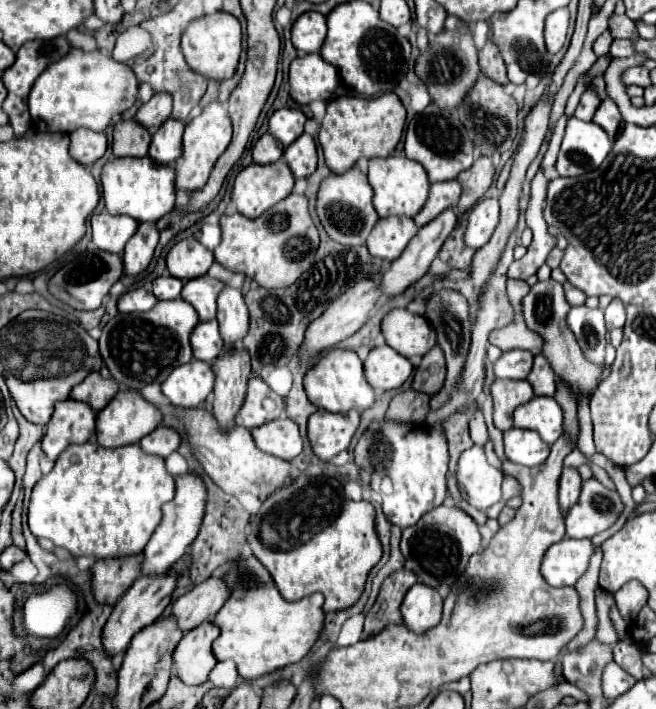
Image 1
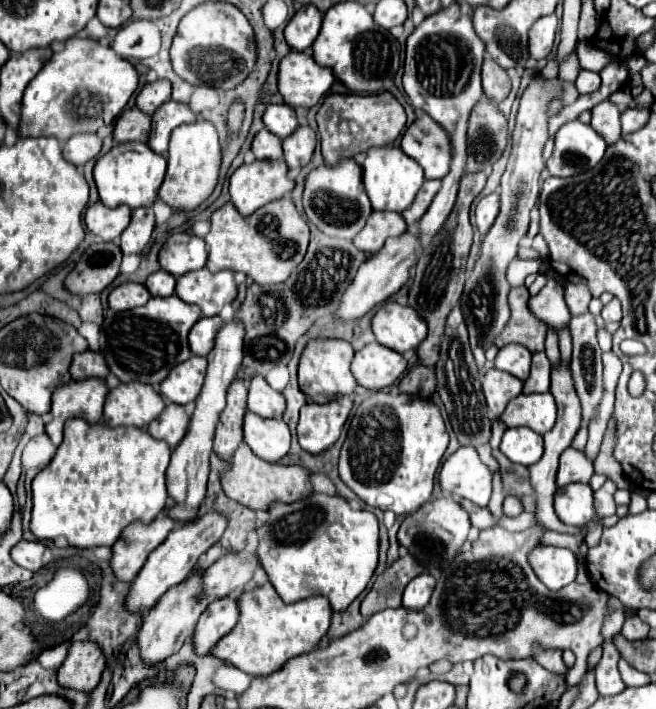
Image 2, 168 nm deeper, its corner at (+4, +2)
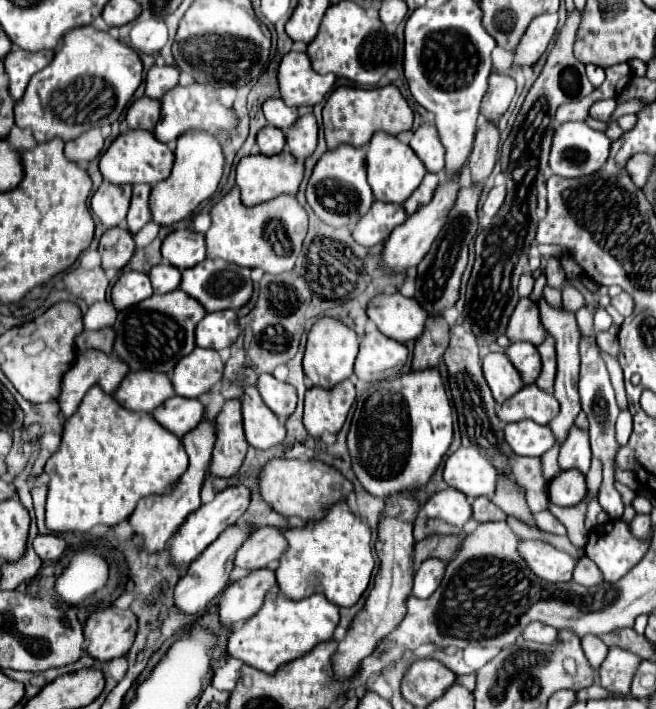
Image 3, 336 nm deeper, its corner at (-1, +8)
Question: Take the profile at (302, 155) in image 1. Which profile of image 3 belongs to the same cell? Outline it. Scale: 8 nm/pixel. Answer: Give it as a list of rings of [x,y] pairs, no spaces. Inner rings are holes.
[[[307,113],[307,115],[299,117],[293,123],[293,127],[287,131],[285,139],[287,139],[287,145],[289,145],[291,153],[297,159],[309,157],[317,147],[317,121],[315,121],[313,113]]]

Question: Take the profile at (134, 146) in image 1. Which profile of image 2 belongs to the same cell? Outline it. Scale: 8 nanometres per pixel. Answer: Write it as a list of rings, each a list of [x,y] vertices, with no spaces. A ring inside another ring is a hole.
[[[128,109],[124,111],[114,125],[114,141],[116,143],[130,143],[140,141],[146,143],[150,137],[150,117],[146,113],[140,113],[140,109]]]

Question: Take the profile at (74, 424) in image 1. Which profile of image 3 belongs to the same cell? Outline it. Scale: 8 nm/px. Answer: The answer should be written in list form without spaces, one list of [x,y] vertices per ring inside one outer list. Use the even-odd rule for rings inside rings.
[[[83,351],[63,375],[63,389],[59,395],[59,407],[65,417],[71,417],[89,387],[101,385],[103,391],[115,393],[121,379],[127,375],[129,367],[117,355],[107,355],[103,351]]]

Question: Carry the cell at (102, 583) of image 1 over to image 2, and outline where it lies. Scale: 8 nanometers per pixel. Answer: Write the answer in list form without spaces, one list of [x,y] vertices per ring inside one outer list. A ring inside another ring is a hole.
[[[164,517],[152,521],[152,525],[130,525],[128,529],[124,529],[116,545],[112,547],[110,567],[114,577],[118,581],[130,583],[146,563],[148,555],[166,539],[170,531],[172,525],[168,525]]]

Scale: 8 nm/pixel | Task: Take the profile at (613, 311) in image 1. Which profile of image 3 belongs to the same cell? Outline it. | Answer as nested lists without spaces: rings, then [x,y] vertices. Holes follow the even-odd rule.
[[[623,291],[621,295],[617,295],[617,297],[613,297],[613,299],[611,299],[611,305],[613,305],[623,317],[627,317],[627,315],[633,313],[633,297],[627,295],[625,291]]]

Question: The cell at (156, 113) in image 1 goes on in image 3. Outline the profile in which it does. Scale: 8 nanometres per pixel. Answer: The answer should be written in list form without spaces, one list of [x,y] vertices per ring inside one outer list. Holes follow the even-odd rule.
[[[153,65],[147,73],[147,89],[145,95],[151,99],[161,99],[165,95],[165,91],[173,89],[179,83],[179,69],[171,67],[171,65]]]

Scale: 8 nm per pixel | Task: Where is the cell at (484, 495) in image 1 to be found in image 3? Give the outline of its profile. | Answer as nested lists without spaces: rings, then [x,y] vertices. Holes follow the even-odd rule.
[[[459,447],[445,461],[443,481],[467,497],[491,497],[497,483],[497,471],[477,449]]]

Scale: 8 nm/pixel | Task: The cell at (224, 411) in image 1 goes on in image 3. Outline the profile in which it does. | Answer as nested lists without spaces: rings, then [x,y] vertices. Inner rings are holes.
[[[225,401],[221,413],[217,415],[217,443],[213,449],[211,475],[233,477],[245,459],[247,447],[249,443],[243,435],[241,401]]]

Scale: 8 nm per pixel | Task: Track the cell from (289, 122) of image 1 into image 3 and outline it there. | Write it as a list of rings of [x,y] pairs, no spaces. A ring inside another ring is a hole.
[[[267,99],[263,103],[263,115],[269,125],[287,131],[297,121],[297,109],[291,109],[283,103],[283,99]]]

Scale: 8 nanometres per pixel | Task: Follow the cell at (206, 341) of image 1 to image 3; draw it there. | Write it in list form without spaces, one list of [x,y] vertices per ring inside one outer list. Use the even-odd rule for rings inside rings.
[[[231,309],[207,313],[205,319],[195,329],[197,345],[215,349],[215,351],[231,347],[235,343],[235,339],[239,337],[239,333],[241,333],[239,317]]]

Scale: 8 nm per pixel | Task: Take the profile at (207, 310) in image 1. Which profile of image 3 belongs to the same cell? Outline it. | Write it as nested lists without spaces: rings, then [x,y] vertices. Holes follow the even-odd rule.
[[[205,259],[203,263],[185,269],[181,279],[181,289],[197,299],[207,311],[223,311],[233,309],[239,311],[253,295],[253,281],[251,281],[251,269],[239,267],[235,263],[227,263],[223,259]]]

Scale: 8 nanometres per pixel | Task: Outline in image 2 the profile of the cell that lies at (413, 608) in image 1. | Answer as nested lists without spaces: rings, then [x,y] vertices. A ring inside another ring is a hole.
[[[422,573],[422,575],[414,577],[404,589],[404,607],[414,609],[414,611],[424,609],[432,597],[434,585],[436,585],[436,581],[430,573]]]

